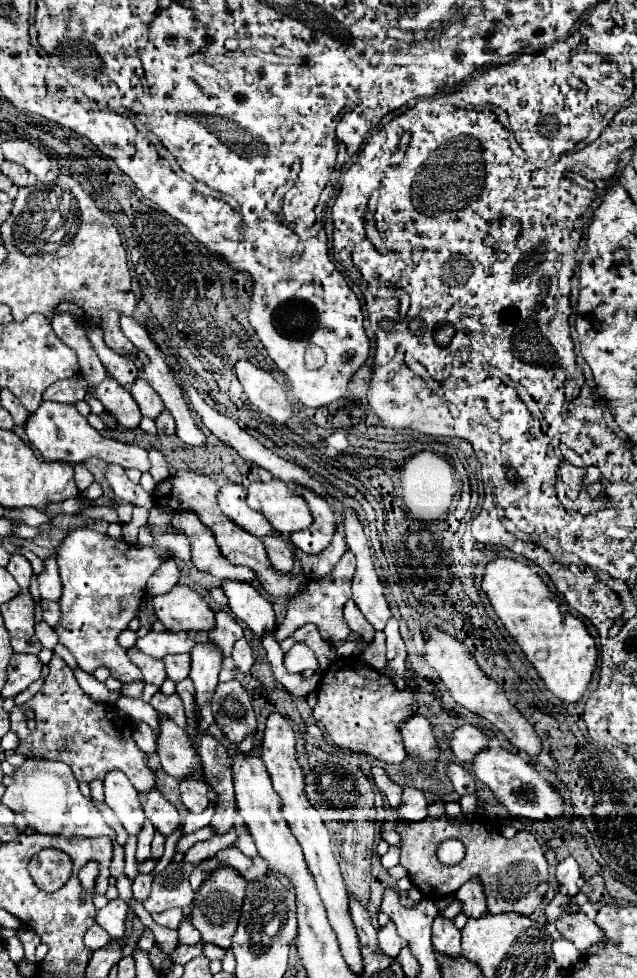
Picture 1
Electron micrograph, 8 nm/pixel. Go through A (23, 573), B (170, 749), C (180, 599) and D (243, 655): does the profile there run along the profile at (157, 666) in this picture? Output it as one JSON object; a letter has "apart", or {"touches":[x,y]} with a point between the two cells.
{"A":"apart","B":"apart","C":"apart","D":"apart"}

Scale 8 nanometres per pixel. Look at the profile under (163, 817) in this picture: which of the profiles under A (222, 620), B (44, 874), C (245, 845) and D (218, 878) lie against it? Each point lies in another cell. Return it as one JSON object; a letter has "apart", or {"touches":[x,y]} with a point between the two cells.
{"A":"apart","B":"apart","C":"apart","D":"apart"}

